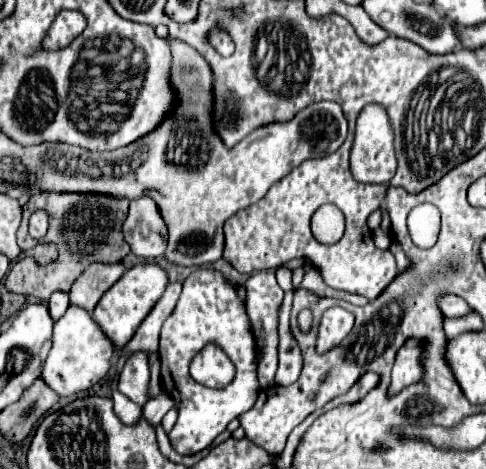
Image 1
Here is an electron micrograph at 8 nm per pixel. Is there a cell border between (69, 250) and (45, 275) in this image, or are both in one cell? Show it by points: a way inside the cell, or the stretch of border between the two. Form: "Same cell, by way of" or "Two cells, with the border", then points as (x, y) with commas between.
Same cell, by way of (64, 269)

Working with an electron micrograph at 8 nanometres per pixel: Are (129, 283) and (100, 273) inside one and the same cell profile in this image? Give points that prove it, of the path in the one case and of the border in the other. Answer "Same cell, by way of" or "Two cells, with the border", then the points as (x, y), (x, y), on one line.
Two cells, with the border (91, 313), (100, 301), (100, 298), (122, 277), (125, 270)

